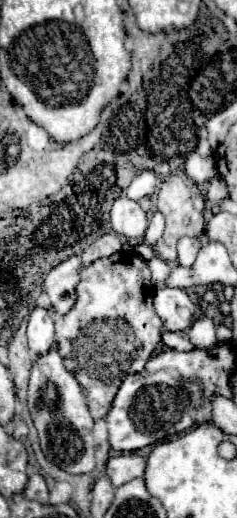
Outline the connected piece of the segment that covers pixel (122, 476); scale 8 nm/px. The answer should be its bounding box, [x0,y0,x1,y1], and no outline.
[106,454,146,488]

